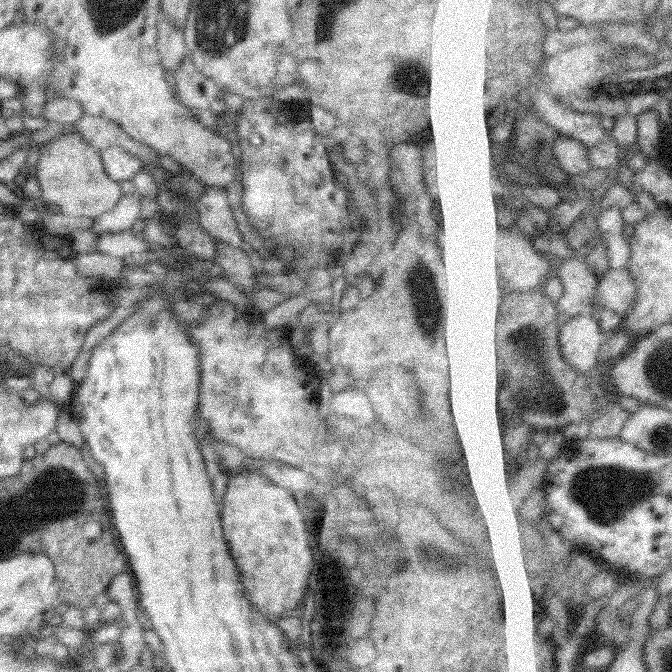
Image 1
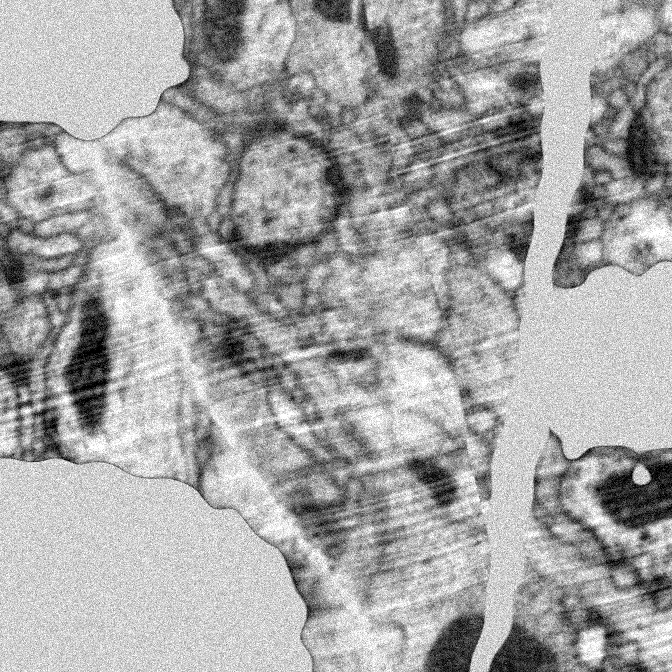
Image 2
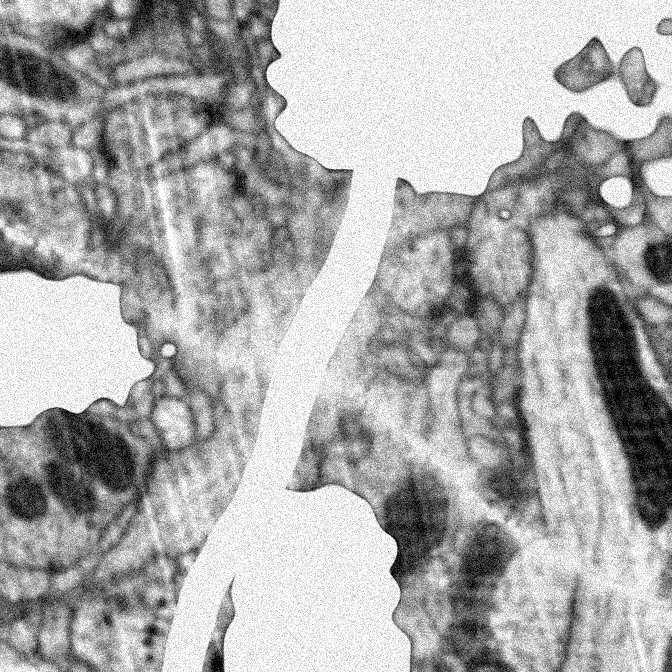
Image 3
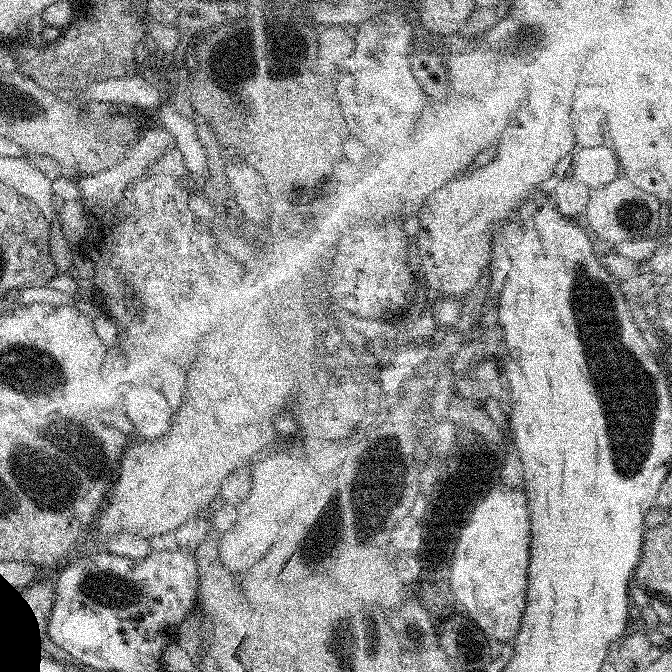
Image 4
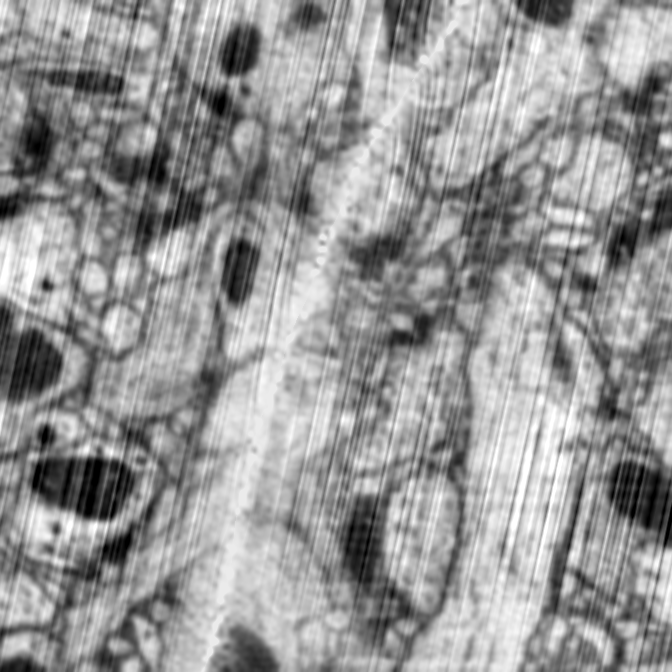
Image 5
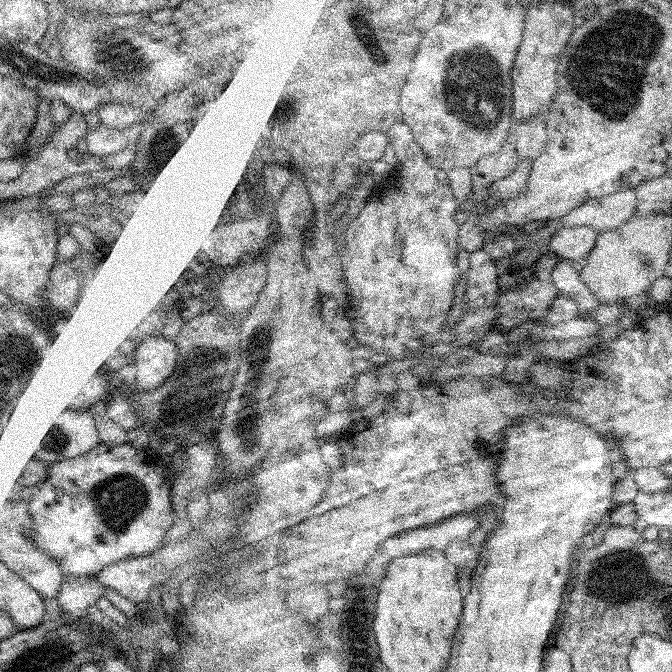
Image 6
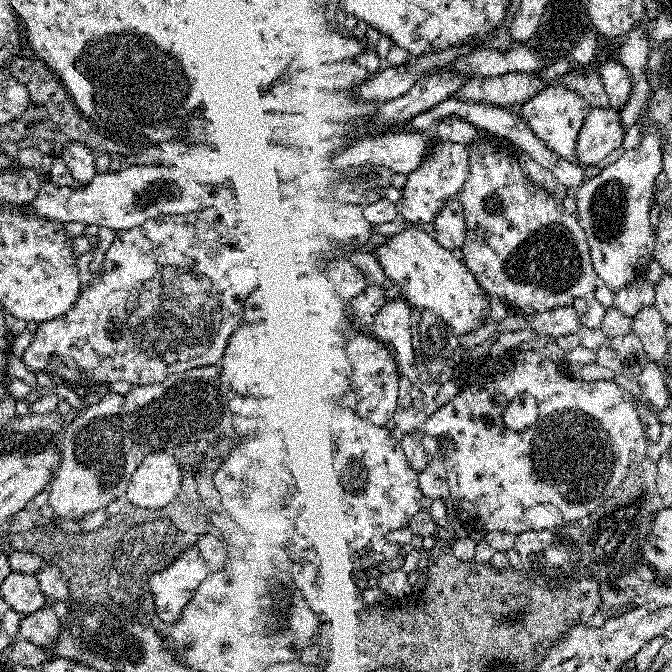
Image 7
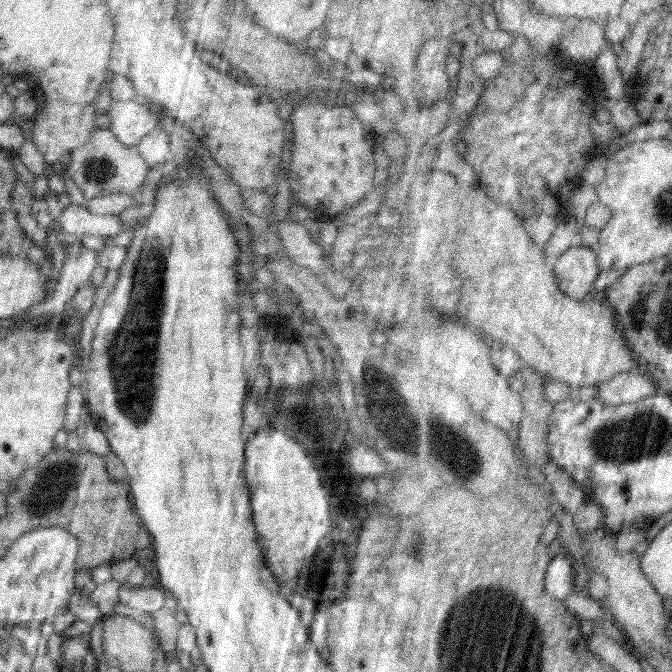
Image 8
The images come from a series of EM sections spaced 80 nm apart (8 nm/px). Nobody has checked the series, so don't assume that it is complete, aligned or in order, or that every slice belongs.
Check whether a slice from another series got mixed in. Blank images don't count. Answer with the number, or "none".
7

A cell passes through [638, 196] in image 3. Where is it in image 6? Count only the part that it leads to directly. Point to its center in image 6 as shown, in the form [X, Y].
[573, 244]

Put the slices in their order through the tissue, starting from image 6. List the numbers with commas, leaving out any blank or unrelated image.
6, 1, 5, 2, 8, 4, 3

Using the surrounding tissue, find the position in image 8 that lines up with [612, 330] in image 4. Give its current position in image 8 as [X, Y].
[135, 282]

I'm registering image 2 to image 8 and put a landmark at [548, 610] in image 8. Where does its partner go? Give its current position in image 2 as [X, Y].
[581, 671]

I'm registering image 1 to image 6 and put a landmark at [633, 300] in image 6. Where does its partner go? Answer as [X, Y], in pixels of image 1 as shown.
[70, 219]

